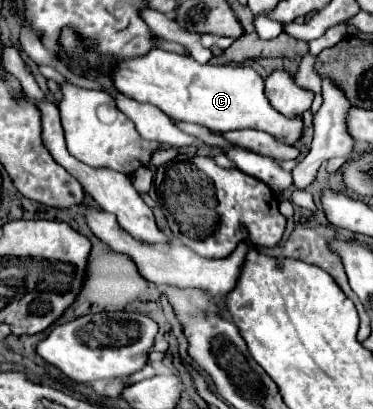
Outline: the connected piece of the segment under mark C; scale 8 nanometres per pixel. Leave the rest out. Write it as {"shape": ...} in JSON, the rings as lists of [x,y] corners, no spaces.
{"shape":[[[153,48],[141,58],[119,62],[111,68],[111,76],[121,94],[137,102],[153,104],[173,120],[203,124],[223,132],[255,128],[289,146],[303,136],[303,118],[279,114],[265,96],[265,80],[251,66],[199,64],[191,56]]]}

